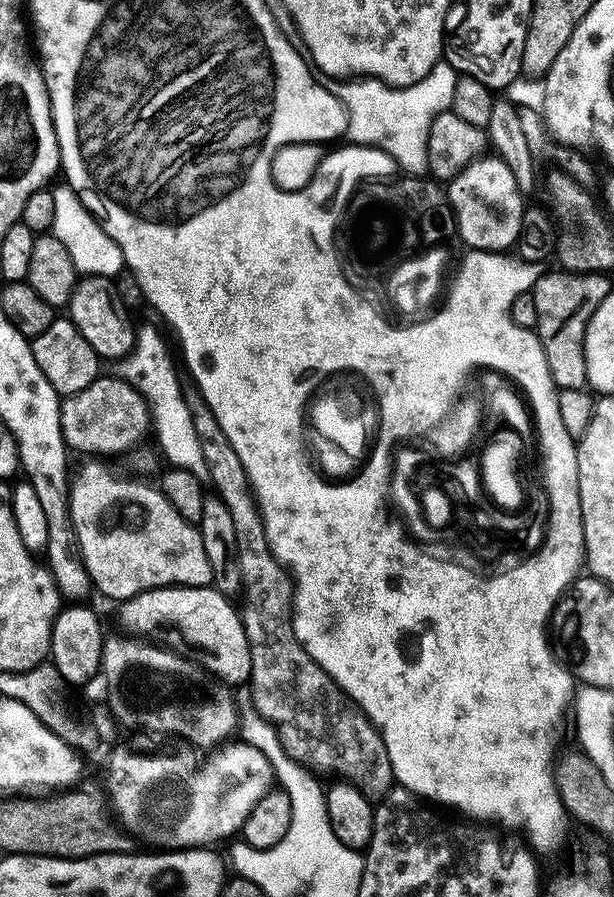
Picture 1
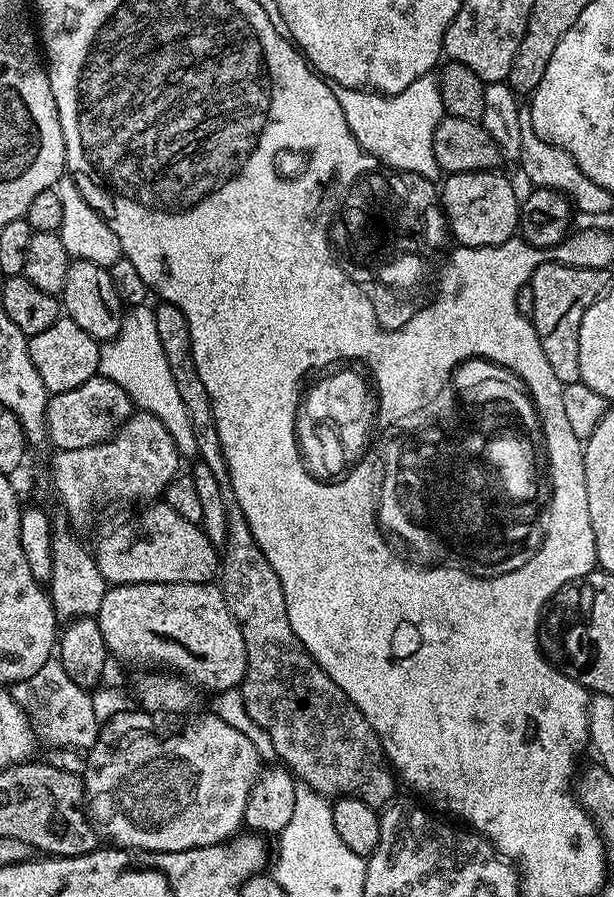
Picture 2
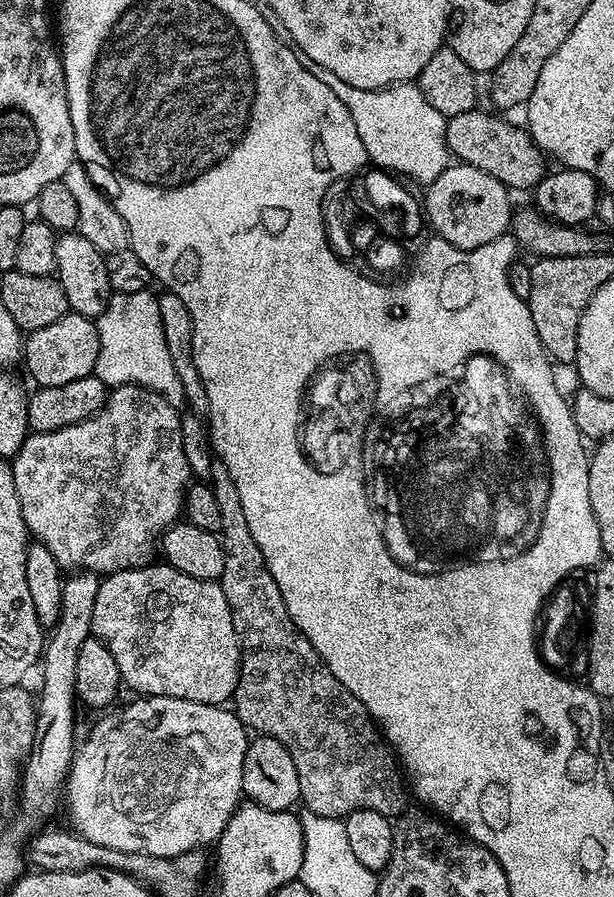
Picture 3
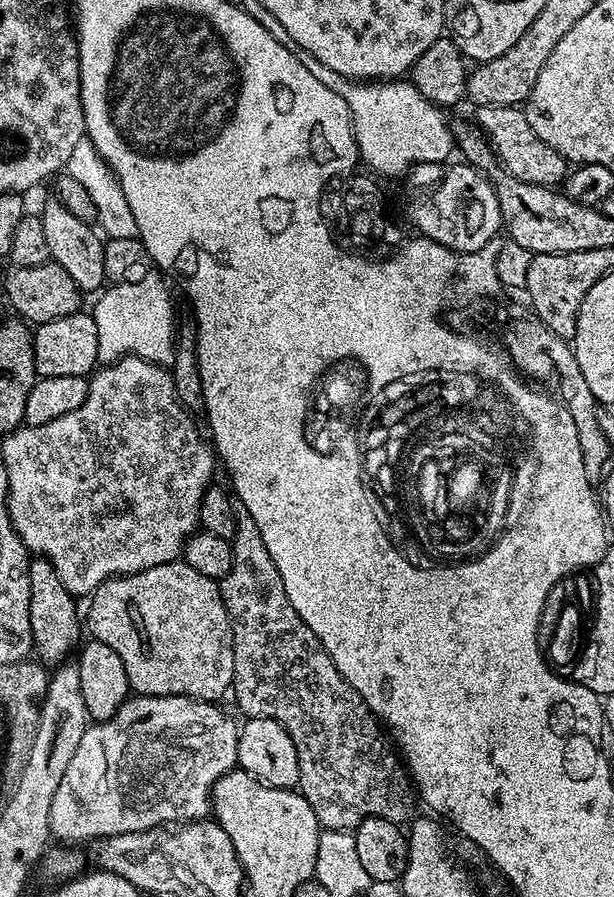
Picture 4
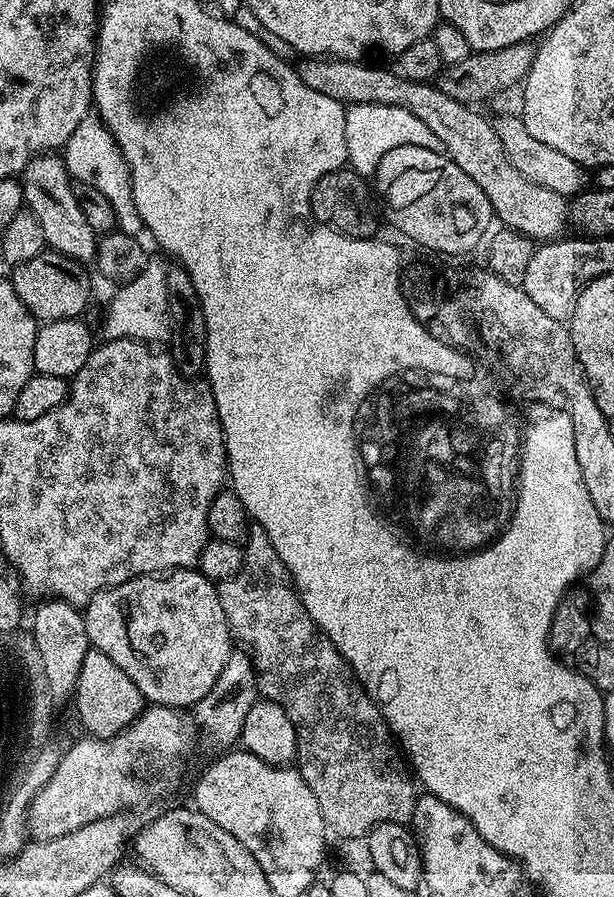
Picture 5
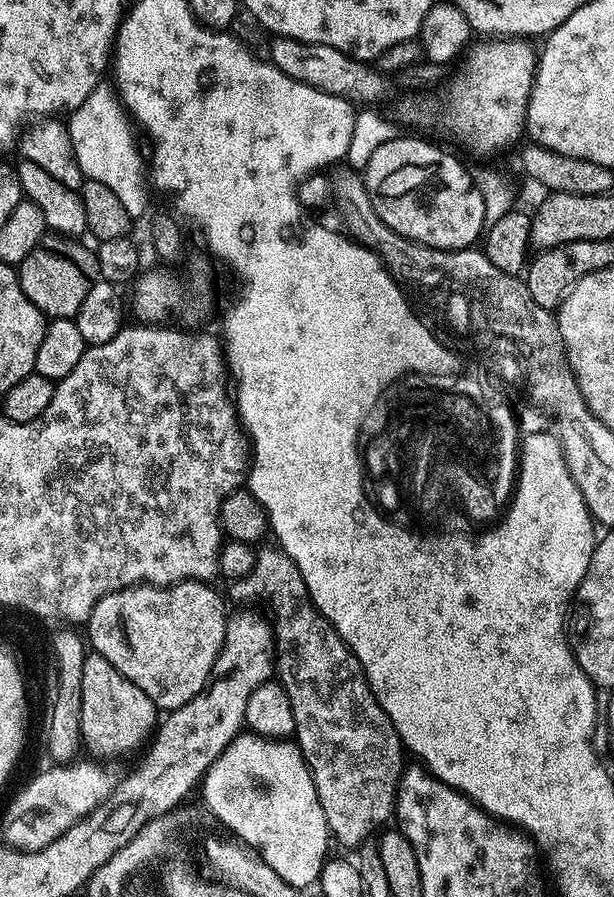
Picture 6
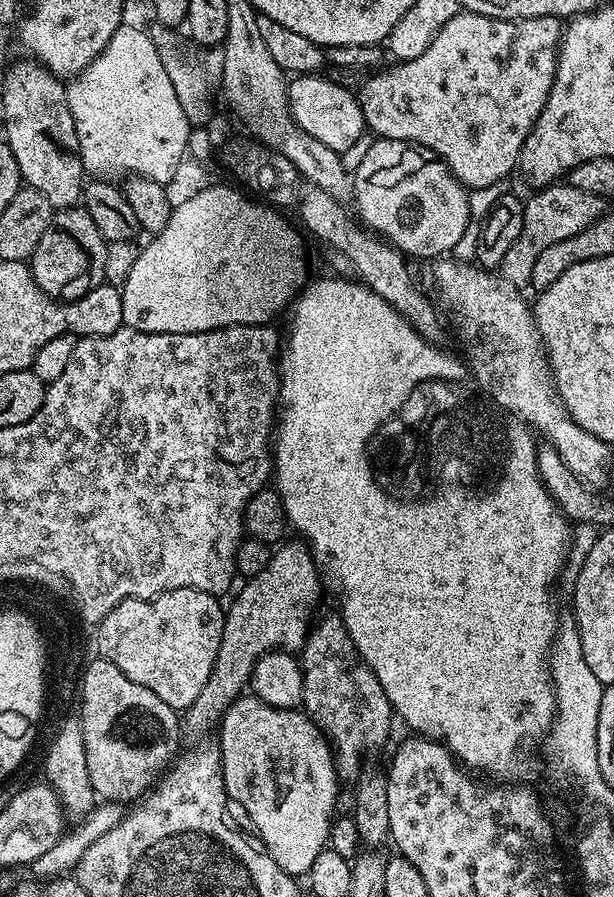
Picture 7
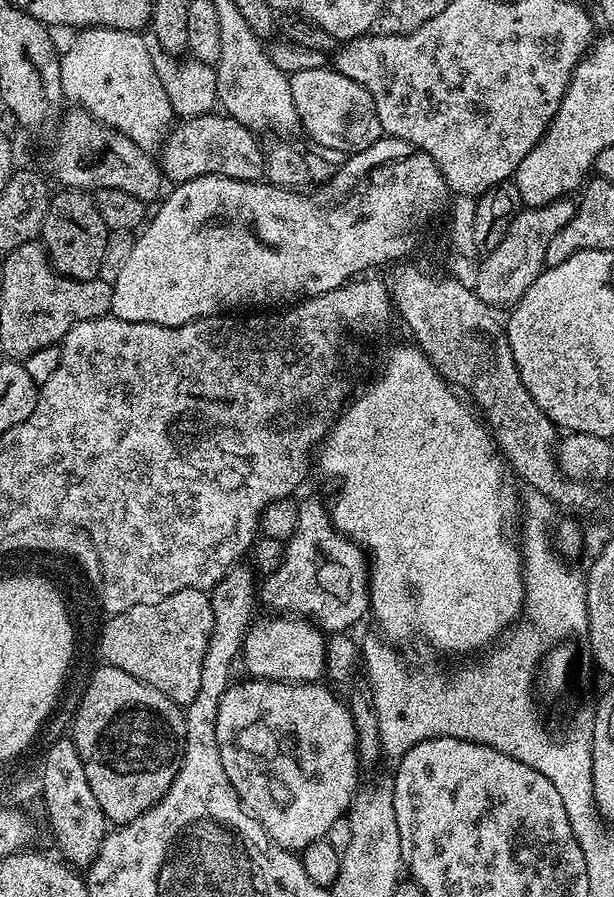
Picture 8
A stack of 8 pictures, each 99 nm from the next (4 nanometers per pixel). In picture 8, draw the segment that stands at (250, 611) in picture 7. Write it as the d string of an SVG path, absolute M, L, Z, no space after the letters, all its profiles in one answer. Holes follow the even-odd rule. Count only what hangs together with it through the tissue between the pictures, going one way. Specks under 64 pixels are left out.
M320 500L303 501L298 510L298 526L284 544L284 557L280 565L269 576L263 577L258 588L259 603L273 608L276 614L291 614L296 618L307 618L317 628L328 634L344 634L370 612L368 603L368 582L370 560L359 544L352 543L332 524L329 509Z

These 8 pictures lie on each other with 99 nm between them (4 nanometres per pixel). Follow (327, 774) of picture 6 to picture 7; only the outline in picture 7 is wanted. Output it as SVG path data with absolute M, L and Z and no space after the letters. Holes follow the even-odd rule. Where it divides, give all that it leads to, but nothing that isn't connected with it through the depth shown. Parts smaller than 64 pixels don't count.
M339 614L324 616L311 625L298 659L304 670L303 711L328 737L337 761L358 760L372 752L392 732L394 713L378 678L358 654Z

